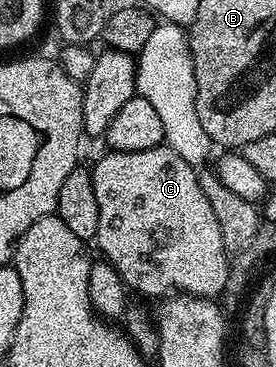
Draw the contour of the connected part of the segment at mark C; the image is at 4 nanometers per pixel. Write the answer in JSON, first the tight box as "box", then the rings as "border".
{"box":[90,144,230,299],"border":[[[166,144],[146,148],[138,152],[122,152],[121,150],[112,150],[107,152],[97,160],[93,166],[90,166],[92,183],[94,184],[94,197],[98,200],[98,232],[94,239],[94,245],[101,250],[103,257],[116,269],[118,276],[122,276],[125,286],[129,291],[145,294],[148,298],[163,299],[173,292],[183,292],[191,294],[193,298],[215,299],[216,294],[225,293],[224,285],[228,279],[228,268],[230,265],[229,255],[222,244],[222,228],[218,228],[218,220],[214,216],[214,211],[210,209],[210,200],[206,200],[206,192],[202,192],[199,173],[178,152],[174,152]]]}

